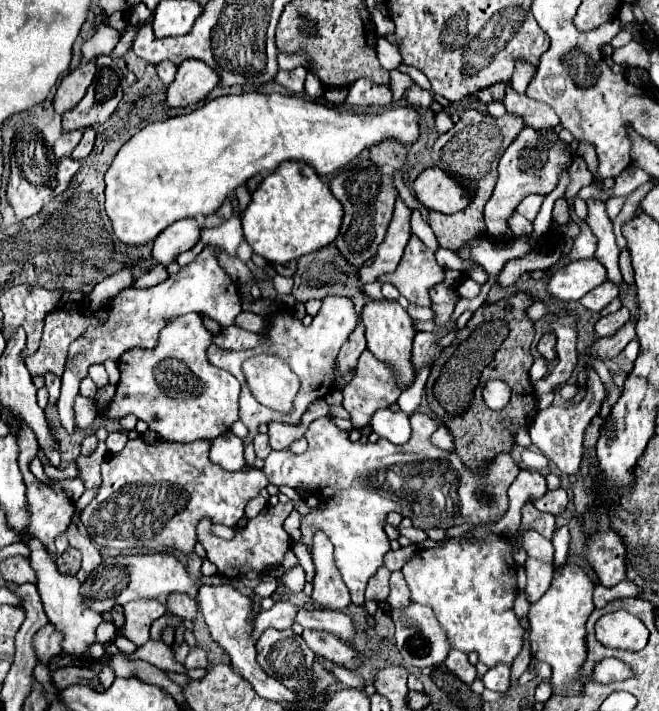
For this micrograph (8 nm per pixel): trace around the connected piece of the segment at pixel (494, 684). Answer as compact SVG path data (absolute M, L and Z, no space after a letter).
M498 664L482 676L482 682L488 690L506 692L510 688L510 668L506 664Z

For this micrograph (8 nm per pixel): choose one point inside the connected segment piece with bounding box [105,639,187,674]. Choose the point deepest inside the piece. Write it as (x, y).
(157, 653)

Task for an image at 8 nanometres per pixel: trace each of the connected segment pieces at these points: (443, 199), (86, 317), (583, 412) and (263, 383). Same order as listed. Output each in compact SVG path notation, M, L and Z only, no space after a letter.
M436 166L424 170L416 178L414 190L420 204L424 204L428 210L438 210L442 214L454 214L464 210L472 198L471 189L464 192L454 178L450 178L444 170Z
M102 306L100 310L92 312L90 308L74 308L74 310L52 310L48 312L46 320L44 320L44 332L42 332L42 340L38 350L26 358L26 368L32 376L44 376L48 372L62 376L64 374L64 364L66 364L66 356L68 356L68 346L72 344L72 340L76 340L88 326L100 326L104 320L108 318L108 306Z
M590 368L588 370L588 384L586 384L586 396L582 402L574 404L572 408L562 408L562 406L550 406L546 410L540 410L536 420L530 426L530 438L532 444L538 446L538 450L558 466L558 470L574 476L580 470L580 462L582 462L582 438L584 438L584 430L590 424L590 420L600 412L602 402L606 398L604 386L600 382L600 376Z
M274 354L252 356L242 364L242 372L260 404L276 412L292 412L292 392L300 382L282 358Z

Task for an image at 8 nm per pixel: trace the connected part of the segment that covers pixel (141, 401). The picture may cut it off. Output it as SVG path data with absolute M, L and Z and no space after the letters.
M198 314L170 318L160 330L156 348L138 348L120 357L121 376L116 394L96 416L102 420L120 420L132 414L138 420L144 420L148 428L162 438L176 442L214 440L228 432L238 420L240 382L208 362L206 348L210 344L212 334L204 328Z

